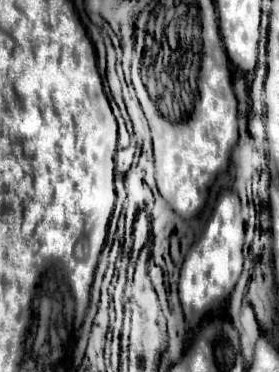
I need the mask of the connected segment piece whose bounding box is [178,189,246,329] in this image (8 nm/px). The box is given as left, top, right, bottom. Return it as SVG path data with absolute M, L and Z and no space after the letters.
M222 189L216 197L212 217L202 233L202 237L192 243L182 269L180 269L180 281L178 281L178 291L180 291L180 301L184 309L184 317L188 325L194 329L204 313L226 301L240 279L242 273L242 243L244 243L244 219L242 219L242 203L236 191L232 189Z

